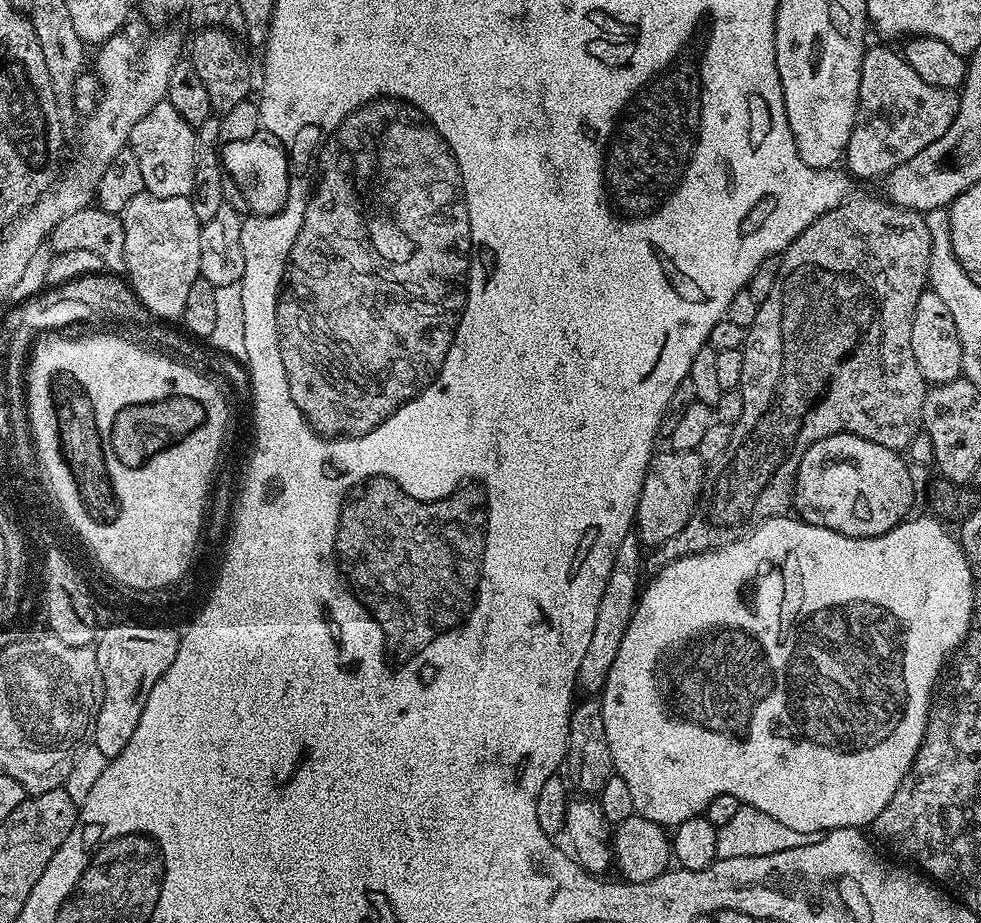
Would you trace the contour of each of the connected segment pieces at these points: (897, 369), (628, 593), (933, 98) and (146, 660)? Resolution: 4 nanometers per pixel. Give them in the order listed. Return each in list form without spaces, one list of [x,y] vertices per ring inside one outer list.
[[[853,194],[840,204],[834,210],[830,210],[826,214],[822,214],[822,218],[818,218],[810,226],[806,226],[806,230],[802,230],[802,234],[796,241],[794,241],[787,250],[782,253],[780,261],[780,269],[778,270],[778,278],[774,282],[774,290],[770,290],[770,294],[764,300],[760,301],[760,308],[757,310],[757,317],[754,322],[746,329],[744,338],[744,347],[742,349],[744,357],[742,358],[742,378],[740,379],[740,393],[742,394],[742,418],[732,429],[732,437],[730,438],[730,446],[726,446],[726,454],[722,454],[722,458],[711,461],[707,465],[704,474],[704,485],[700,491],[700,497],[696,503],[696,508],[690,514],[690,518],[686,522],[686,526],[682,526],[682,530],[678,530],[678,534],[674,534],[674,538],[664,541],[662,551],[664,551],[663,559],[665,561],[677,560],[683,556],[693,556],[699,552],[709,552],[715,548],[721,548],[727,544],[733,544],[736,540],[741,540],[742,537],[748,535],[752,529],[758,527],[766,520],[771,520],[774,516],[785,515],[793,507],[792,492],[796,489],[796,471],[802,462],[802,454],[806,454],[806,450],[816,440],[821,440],[827,436],[833,436],[839,432],[853,432],[855,436],[866,438],[870,442],[878,442],[878,446],[886,446],[887,448],[895,448],[897,450],[904,450],[911,445],[912,439],[922,430],[924,423],[924,397],[926,395],[926,381],[922,370],[918,370],[918,362],[914,362],[914,350],[910,346],[910,334],[912,333],[912,319],[914,318],[914,310],[918,306],[918,298],[926,290],[926,285],[929,283],[928,267],[934,262],[934,252],[932,256],[932,232],[928,229],[928,224],[921,213],[910,210],[909,208],[900,208],[899,205],[892,203],[891,200],[885,198],[883,195],[877,196],[859,196]]]
[[[629,534],[626,538],[622,538],[614,554],[614,566],[610,570],[610,578],[606,582],[602,602],[598,602],[598,618],[594,618],[594,634],[590,638],[590,646],[586,646],[582,666],[578,666],[576,682],[581,693],[603,693],[604,683],[610,674],[610,666],[614,666],[614,654],[618,654],[618,646],[622,646],[622,638],[626,634],[628,623],[636,609],[638,593],[642,588],[640,551],[642,551],[642,545],[639,539]]]
[[[869,47],[862,58],[860,85],[858,86],[858,110],[854,118],[854,126],[850,130],[850,142],[844,151],[843,163],[847,171],[857,181],[883,178],[894,171],[902,162],[910,162],[918,150],[926,150],[930,142],[942,138],[946,130],[950,130],[950,122],[960,109],[959,95],[953,89],[942,86],[930,86],[910,65],[905,62],[903,55],[892,48]]]
[[[135,623],[130,626],[110,625],[99,633],[94,647],[98,670],[102,670],[104,701],[96,712],[90,740],[98,746],[98,750],[102,750],[102,754],[111,758],[126,750],[126,742],[130,742],[134,735],[138,718],[142,718],[146,698],[150,698],[150,690],[154,690],[154,682],[158,682],[158,678],[170,670],[170,662],[174,662],[179,645],[180,634],[153,627],[145,628]]]

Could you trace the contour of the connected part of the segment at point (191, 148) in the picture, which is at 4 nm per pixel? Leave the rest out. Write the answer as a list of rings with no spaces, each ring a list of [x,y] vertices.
[[[167,102],[155,104],[134,126],[128,139],[134,158],[142,169],[144,191],[158,198],[191,197],[194,190],[194,170],[196,169],[196,134],[197,129],[174,110]]]

